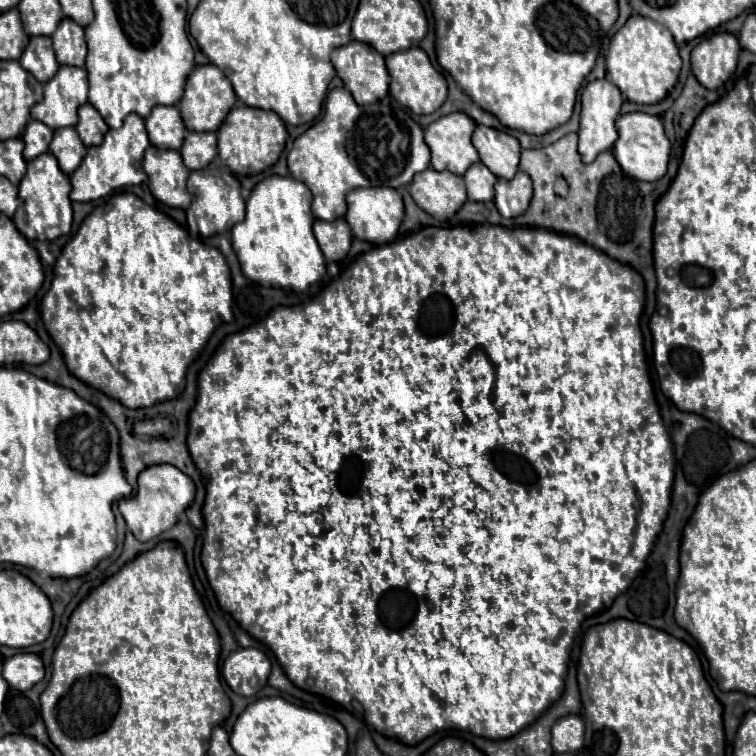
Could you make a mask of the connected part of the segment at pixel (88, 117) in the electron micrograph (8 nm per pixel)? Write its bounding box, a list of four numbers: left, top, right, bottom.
[75,102,109,146]

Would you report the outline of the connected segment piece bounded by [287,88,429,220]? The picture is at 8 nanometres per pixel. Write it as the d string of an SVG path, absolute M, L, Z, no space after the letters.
M335 88L329 92L325 102L323 120L309 130L305 130L293 144L287 156L289 172L295 180L303 182L313 192L311 212L319 220L337 220L345 216L345 196L353 188L361 186L391 186L399 188L411 182L411 178L429 166L429 146L423 140L423 128L409 116L409 112L395 100L377 102L369 106L359 106L351 92L345 88Z

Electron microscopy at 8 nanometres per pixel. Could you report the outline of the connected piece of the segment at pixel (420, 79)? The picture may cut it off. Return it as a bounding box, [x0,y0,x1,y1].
[385,46,447,114]

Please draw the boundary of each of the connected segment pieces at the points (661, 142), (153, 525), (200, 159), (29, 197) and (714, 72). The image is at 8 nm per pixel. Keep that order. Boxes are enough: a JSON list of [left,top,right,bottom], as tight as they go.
[[613,112,671,182],[119,464,195,542],[179,132,217,170],[13,152,73,240],[691,32,739,90]]

